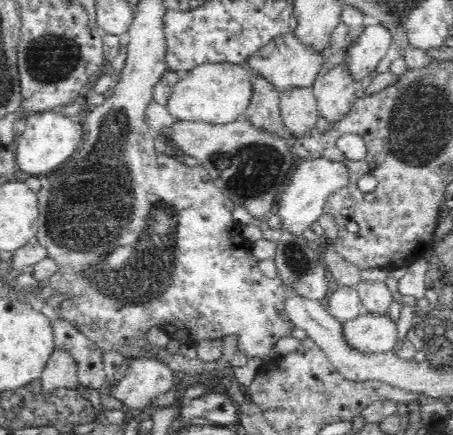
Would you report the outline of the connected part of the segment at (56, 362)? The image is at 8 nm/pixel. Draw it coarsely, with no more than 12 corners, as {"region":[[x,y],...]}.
{"region":[[71,350],[53,351],[40,376],[43,389],[75,389],[80,364]]}

